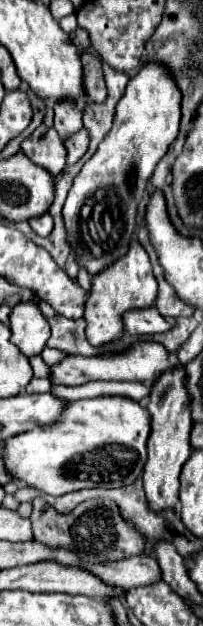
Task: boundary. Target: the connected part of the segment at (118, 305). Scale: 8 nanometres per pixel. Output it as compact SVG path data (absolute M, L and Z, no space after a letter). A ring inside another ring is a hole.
M132 239L128 253L124 257L120 257L116 263L112 263L112 267L106 267L92 277L92 289L86 297L86 311L84 311L84 319L88 323L86 327L88 341L92 345L104 345L108 341L120 339L124 333L122 313L130 309L152 307L156 299L156 291L158 291L158 283L152 273L150 257L144 251L144 247L136 239Z

